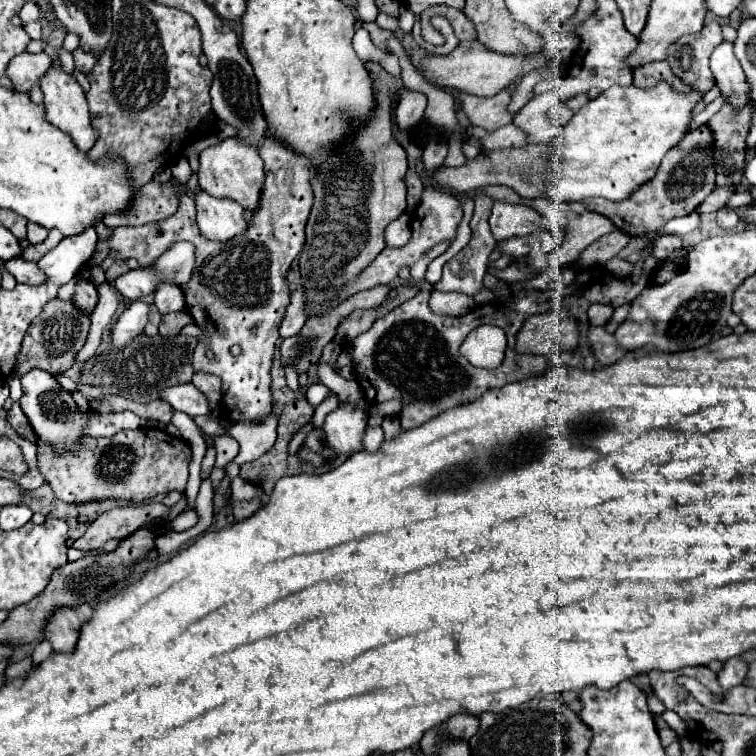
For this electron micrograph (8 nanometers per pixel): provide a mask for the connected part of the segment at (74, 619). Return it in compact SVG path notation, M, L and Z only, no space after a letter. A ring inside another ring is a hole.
M62 608L48 620L46 640L52 644L54 652L72 654L80 638L80 628L82 628L82 622L76 610Z

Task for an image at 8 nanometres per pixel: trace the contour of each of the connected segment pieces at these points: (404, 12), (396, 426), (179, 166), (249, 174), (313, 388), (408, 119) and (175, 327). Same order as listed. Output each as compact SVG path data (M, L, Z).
M402 4L402 6L400 6L400 16L398 16L398 20L400 20L400 28L402 28L404 32L410 32L410 30L412 30L412 26L414 26L414 22L416 22L416 16L414 16L414 12L410 10L408 4Z
M388 416L388 418L384 418L384 422L382 422L382 430L384 430L384 438L386 438L386 440L394 440L394 436L398 436L398 432L402 432L400 422L398 422L396 416Z
M184 157L177 160L172 166L172 176L180 183L186 183L192 172L188 160Z
M236 136L224 138L216 146L210 146L200 152L198 156L200 166L198 166L198 182L200 186L218 198L232 198L240 206L248 210L256 210L256 200L260 198L260 188L264 182L264 170L262 170L262 160L258 154L258 148L244 144Z
M316 383L307 388L305 397L308 402L315 407L319 405L329 393L330 390L326 386L322 383Z
M404 88L400 92L400 102L398 102L398 110L396 110L398 126L406 132L412 132L416 122L422 118L424 110L426 110L426 96Z
M188 312L164 314L162 322L160 322L160 334L162 336L174 336L174 334L178 334L182 330L182 326L186 326L190 322L192 322L192 316Z

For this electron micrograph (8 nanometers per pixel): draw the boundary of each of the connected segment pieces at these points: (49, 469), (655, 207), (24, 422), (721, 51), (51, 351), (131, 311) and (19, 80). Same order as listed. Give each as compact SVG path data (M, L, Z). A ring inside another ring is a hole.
M136 428L136 430L122 430L110 438L84 438L76 452L66 456L54 456L46 444L38 442L38 468L42 476L52 486L56 498L62 502L84 504L92 500L130 500L130 502L144 502L154 498L156 494L166 494L170 490L184 492L188 482L188 466L192 460L192 450L180 438L170 438L158 428Z
M702 124L700 128L690 130L680 146L668 150L654 180L644 182L626 200L614 202L606 198L586 198L582 200L582 204L590 212L598 212L610 218L614 226L626 232L628 236L642 236L648 232L656 232L668 218L686 216L692 210L696 210L704 202L704 198L716 188L716 170L712 152L714 152L714 134L706 124Z
M14 402L12 408L8 410L8 422L10 422L10 426L12 426L20 436L24 436L24 438L30 440L30 442L36 442L36 434L32 432L32 426L28 424L28 418L24 416L24 412L22 412L22 408L20 408L18 402Z
M724 40L710 56L710 70L720 86L720 92L728 96L728 102L740 110L748 102L748 84L738 58L734 56L734 44Z
M54 298L44 306L44 312L40 312L36 320L32 320L24 336L20 356L52 356L52 372L64 372L72 366L74 354L84 346L88 328L90 328L90 316L80 316L80 312L72 308L70 300L64 302Z
M144 300L132 302L118 318L116 326L112 328L112 340L114 348L124 348L130 344L132 338L140 336L144 326L148 324L148 314L150 314L150 304Z
M46 52L40 54L20 54L10 60L8 76L18 92L30 92L40 84L40 76L44 76L52 68L52 58Z

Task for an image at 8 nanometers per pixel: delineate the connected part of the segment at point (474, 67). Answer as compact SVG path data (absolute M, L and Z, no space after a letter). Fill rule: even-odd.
M464 40L456 46L454 52L450 52L446 56L432 56L432 58L424 60L424 78L432 84L452 86L452 88L458 88L468 94L494 96L500 90L504 90L506 86L514 84L516 78L520 76L522 68L526 66L526 62L532 58L534 58L532 54L530 56L510 56L510 54L492 52L478 40Z

